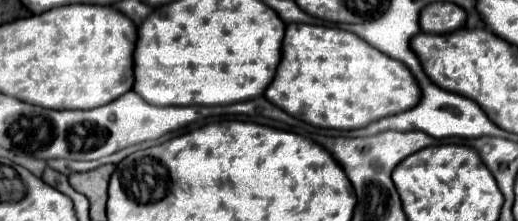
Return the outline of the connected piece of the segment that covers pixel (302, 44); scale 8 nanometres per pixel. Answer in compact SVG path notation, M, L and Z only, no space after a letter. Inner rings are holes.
M305 23L287 25L283 59L273 83L265 91L273 105L293 117L315 127L341 131L361 129L379 119L409 111L419 103L419 95L417 79L397 59L383 55L355 33Z

